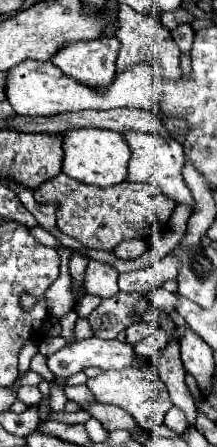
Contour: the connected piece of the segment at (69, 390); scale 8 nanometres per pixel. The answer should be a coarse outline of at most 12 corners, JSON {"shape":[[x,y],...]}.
{"shape":[[86,384],[66,386],[68,400],[80,404],[94,400]]}

